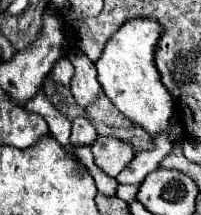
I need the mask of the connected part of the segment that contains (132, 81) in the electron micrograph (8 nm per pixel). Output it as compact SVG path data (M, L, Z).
M130 18L126 20L120 30L106 42L100 60L96 62L98 82L104 94L112 100L112 104L134 124L146 128L150 134L168 132L170 140L182 136L182 128L172 130L168 126L170 118L174 116L174 98L170 96L168 88L162 84L158 68L154 64L154 46L158 44L162 34L162 26L150 18Z

